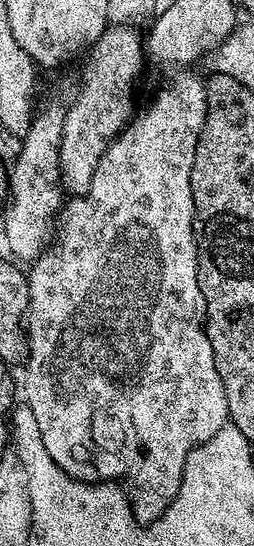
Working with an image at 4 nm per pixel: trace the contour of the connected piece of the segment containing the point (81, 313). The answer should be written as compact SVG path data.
M181 74L178 78L171 79L154 96L153 103L142 114L140 111L134 117L99 160L95 176L91 176L89 191L80 196L70 197L64 203L59 215L59 225L55 230L55 241L27 270L29 371L25 374L24 401L35 416L35 424L39 424L43 448L47 448L51 460L55 460L55 464L59 464L63 472L67 472L70 478L75 478L79 482L119 480L129 496L135 520L142 524L154 522L159 520L159 516L163 516L163 512L172 504L179 492L187 456L196 446L211 440L211 436L215 436L215 432L219 432L219 428L230 421L223 380L217 371L205 324L205 301L197 283L197 239L193 237L191 164L195 164L195 144L199 144L199 132L207 116L205 83L206 79L200 78L197 74Z

